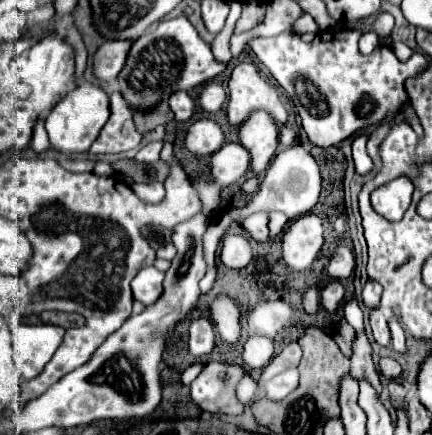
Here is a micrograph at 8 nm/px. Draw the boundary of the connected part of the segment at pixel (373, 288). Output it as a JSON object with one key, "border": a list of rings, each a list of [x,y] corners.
{"border":[[[367,282],[365,288],[363,288],[363,304],[367,310],[375,310],[379,308],[379,302],[381,302],[381,294],[383,294],[383,288],[375,282]]]}

